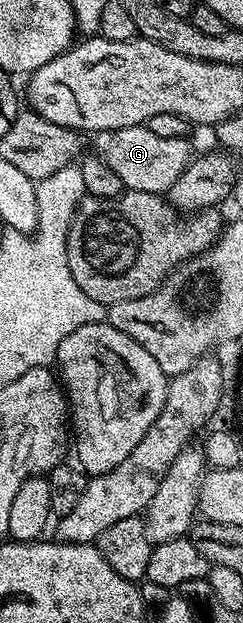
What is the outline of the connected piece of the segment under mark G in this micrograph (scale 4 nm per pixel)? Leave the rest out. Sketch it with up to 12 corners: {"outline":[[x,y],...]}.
{"outline":[[145,124],[113,132],[104,158],[124,187],[165,194],[192,159],[187,138]]}

